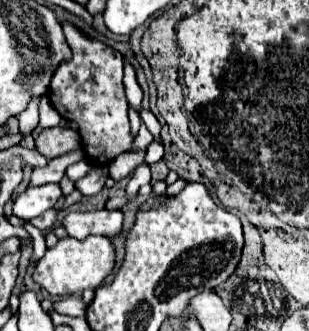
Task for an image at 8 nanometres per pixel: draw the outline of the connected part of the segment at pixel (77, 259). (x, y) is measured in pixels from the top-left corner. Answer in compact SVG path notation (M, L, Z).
M64 237L54 247L46 249L46 255L38 261L34 269L34 281L46 289L52 297L82 293L84 289L96 289L106 275L112 273L114 267L114 245L108 237L88 237L88 239L72 239Z

